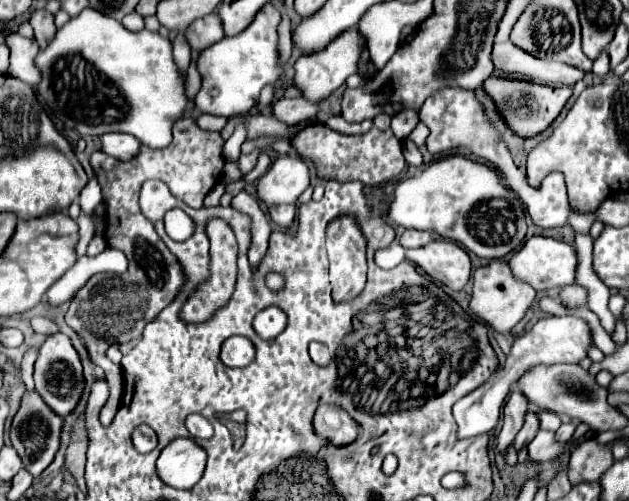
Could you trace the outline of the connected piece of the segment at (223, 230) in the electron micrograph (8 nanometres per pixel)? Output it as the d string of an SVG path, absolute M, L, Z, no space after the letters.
M215 219L215 221L209 221L209 223L207 223L207 237L209 237L209 243L211 243L211 247L209 247L209 257L211 257L211 259L209 259L210 276L207 280L210 281L211 303L209 303L209 305L197 305L197 311L195 311L195 313L189 313L189 297L187 297L185 305L181 307L183 311L185 311L185 307L187 307L187 313L181 315L181 311L179 311L179 317L181 317L185 323L207 321L207 319L211 317L211 313L213 313L215 309L223 307L223 305L229 301L231 293L233 293L235 275L237 275L237 263L235 263L235 261L237 261L237 241L235 241L235 235L233 235L231 227L229 227L223 219Z

